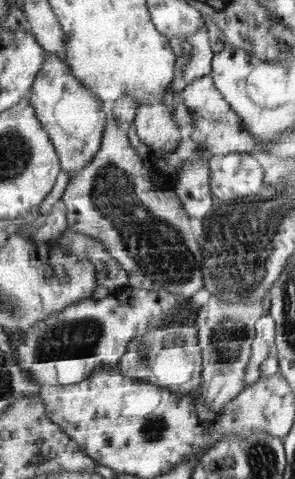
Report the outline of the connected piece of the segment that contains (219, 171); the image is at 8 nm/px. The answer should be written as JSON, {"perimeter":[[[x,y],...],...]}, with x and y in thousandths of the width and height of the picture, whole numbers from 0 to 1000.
{"perimeter":[[[780,319],[715,328],[719,384],[725,415],[797,420],[868,409],[902,392],[902,359],[875,330],[841,319]]]}

